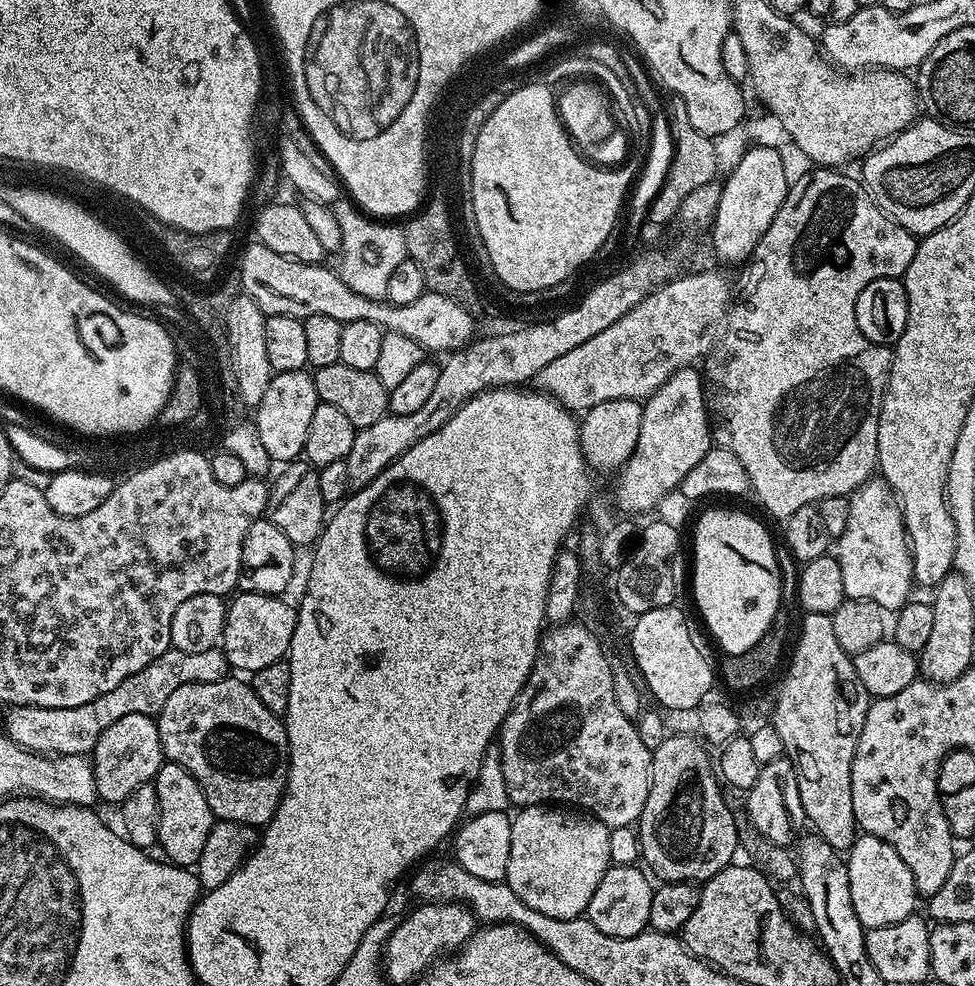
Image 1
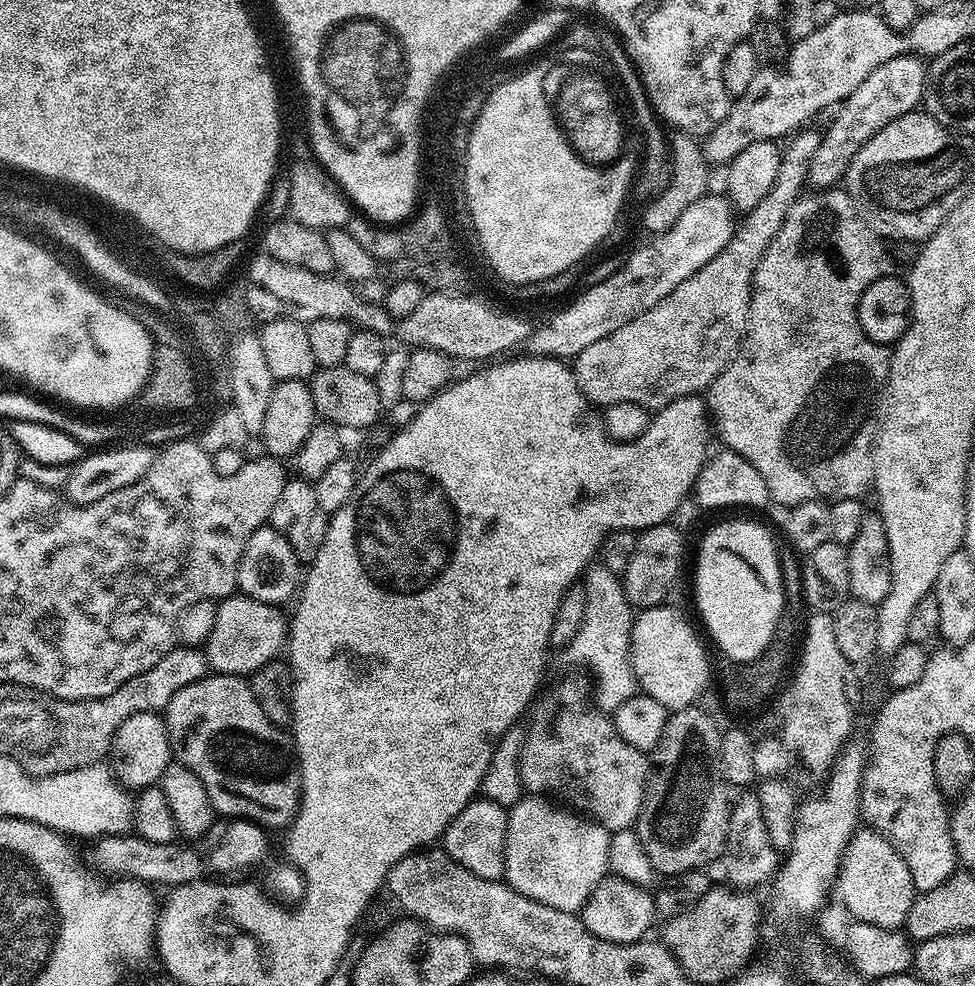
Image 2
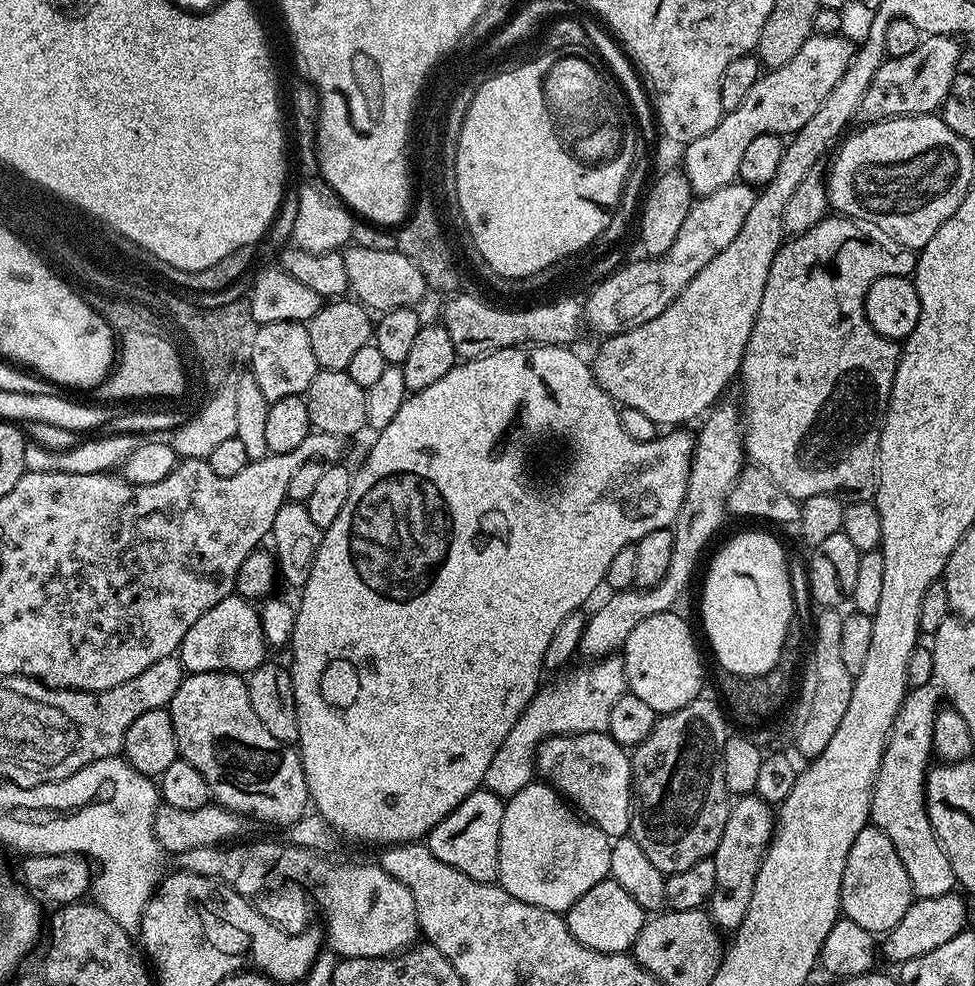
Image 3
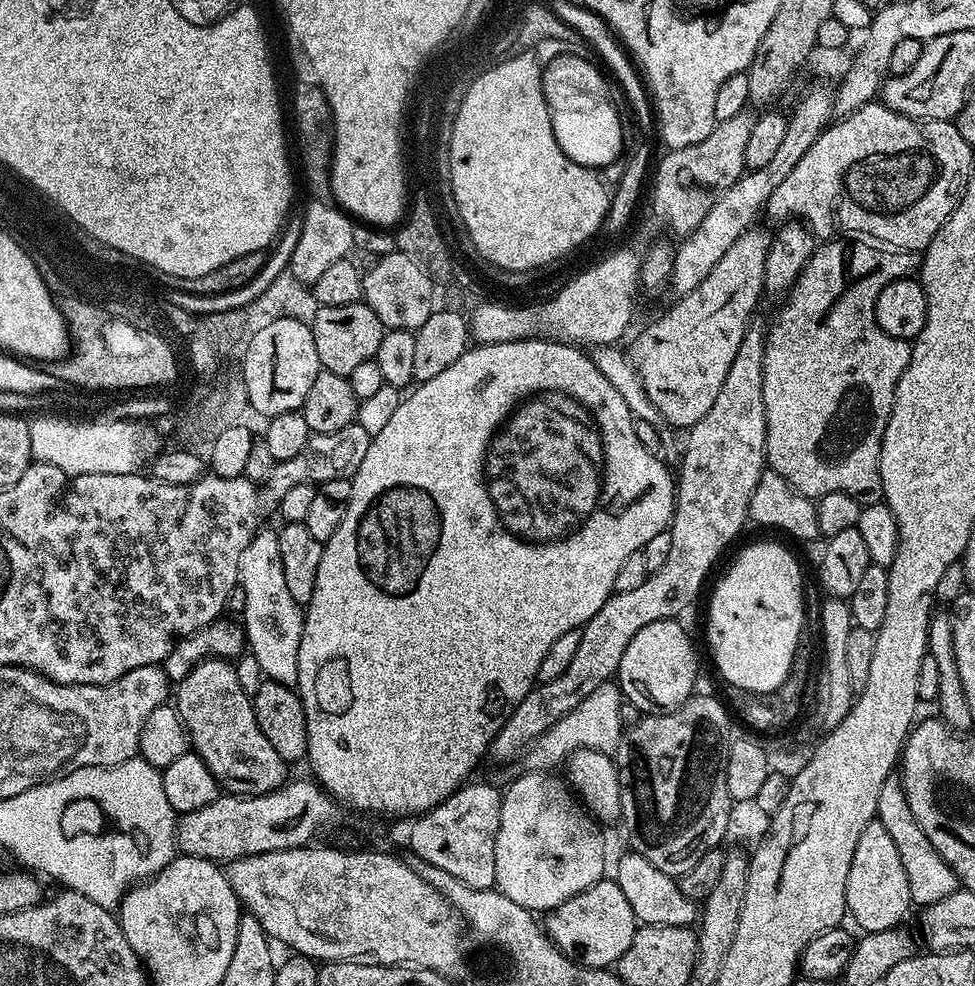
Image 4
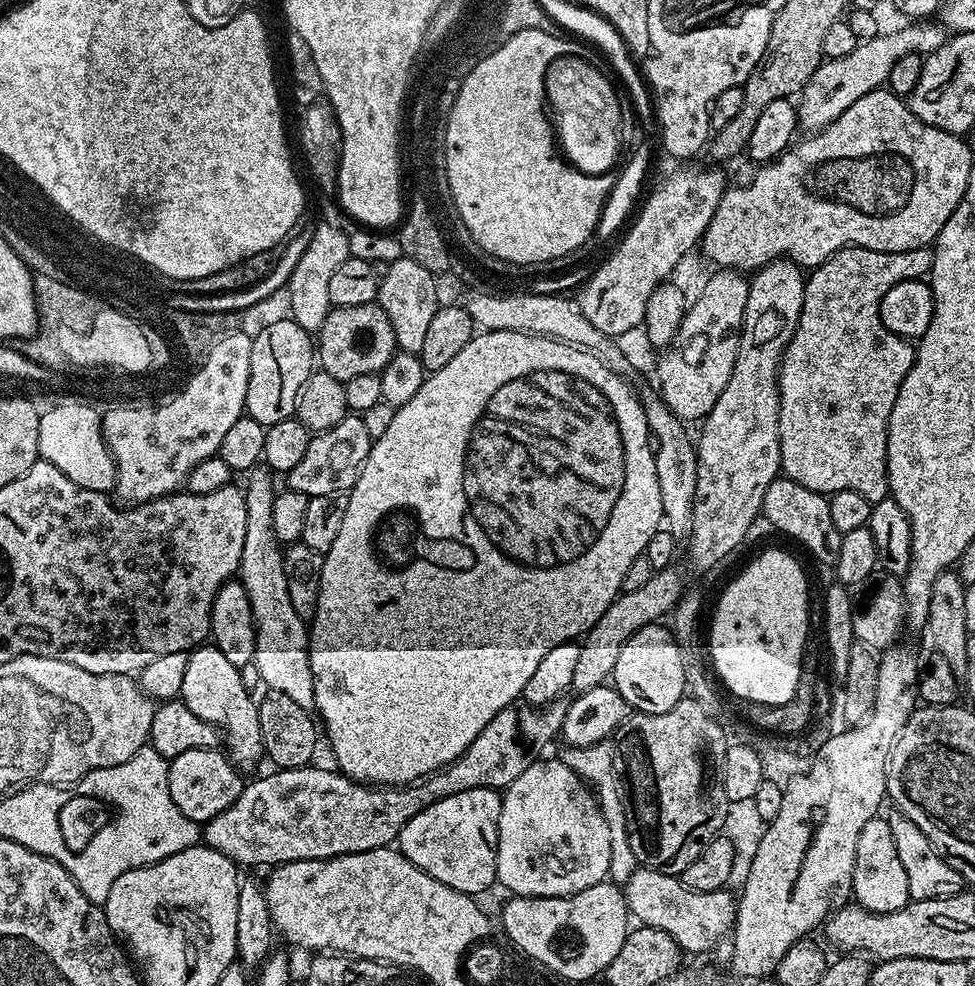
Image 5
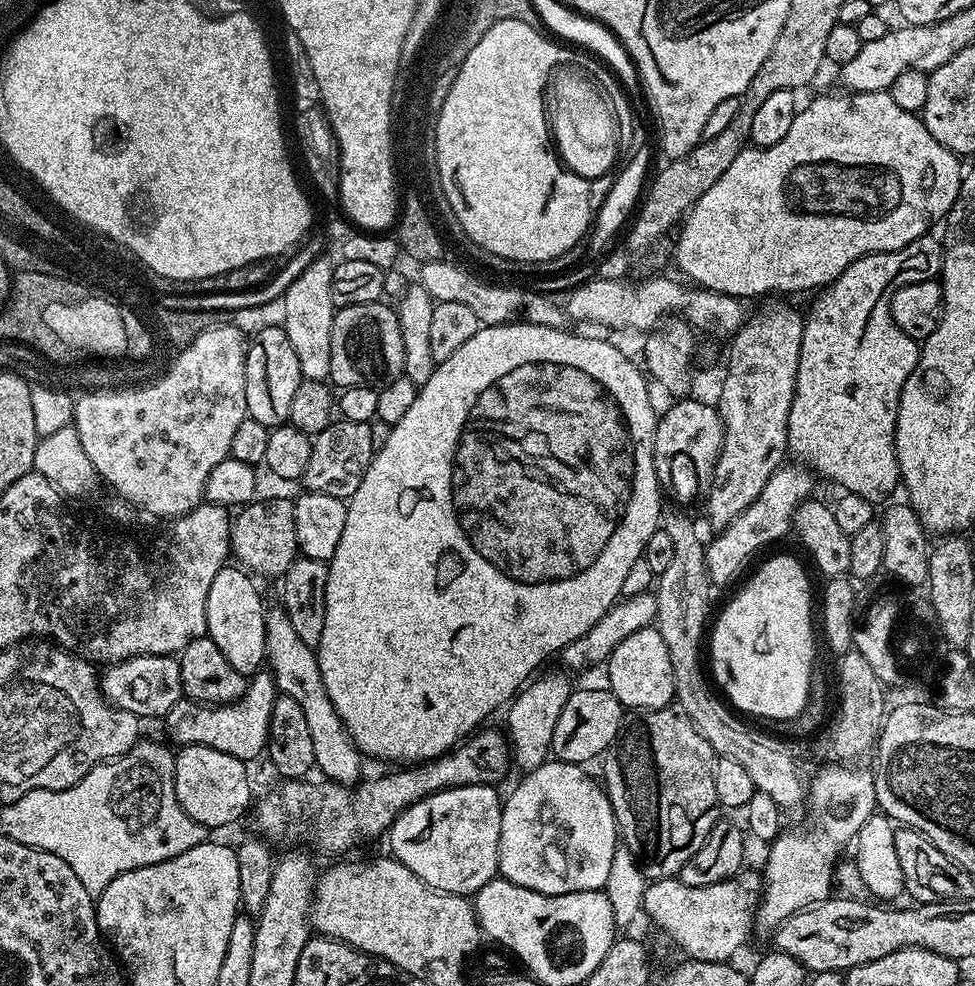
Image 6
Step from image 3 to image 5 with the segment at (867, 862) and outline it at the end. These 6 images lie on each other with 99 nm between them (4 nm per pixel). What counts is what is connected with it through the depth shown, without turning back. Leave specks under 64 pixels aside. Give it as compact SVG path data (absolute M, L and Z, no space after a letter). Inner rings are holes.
M883 815L872 816L870 822L866 822L866 826L862 826L862 832L858 834L858 850L854 858L852 875L852 894L855 903L861 908L878 914L890 914L894 910L902 910L902 906L910 902L906 869L898 858L898 849L894 847L890 826Z

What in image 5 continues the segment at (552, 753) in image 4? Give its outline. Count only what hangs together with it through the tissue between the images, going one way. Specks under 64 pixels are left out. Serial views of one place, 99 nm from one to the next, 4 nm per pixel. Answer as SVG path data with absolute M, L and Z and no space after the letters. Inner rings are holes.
M608 742L588 745L585 748L565 747L562 759L570 770L574 770L598 793L600 809L606 818L606 826L610 826L610 866L607 879L611 883L625 885L630 874L638 866L634 858L634 850L630 850L630 838L626 826L626 810L624 809L624 787L620 784L620 776L616 772L616 754L613 745Z

